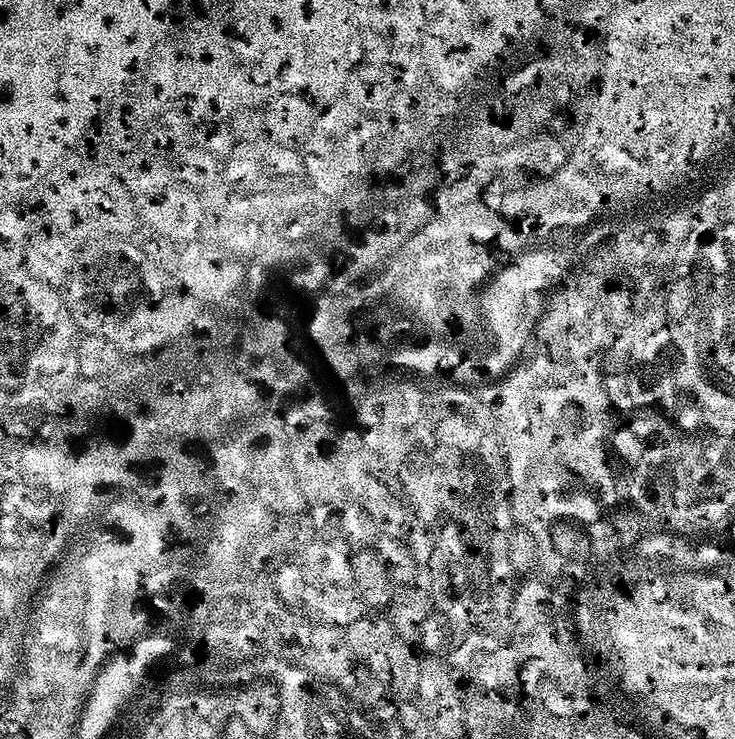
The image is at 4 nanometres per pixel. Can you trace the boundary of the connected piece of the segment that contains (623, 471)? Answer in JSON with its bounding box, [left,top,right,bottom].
[494,358,646,530]

